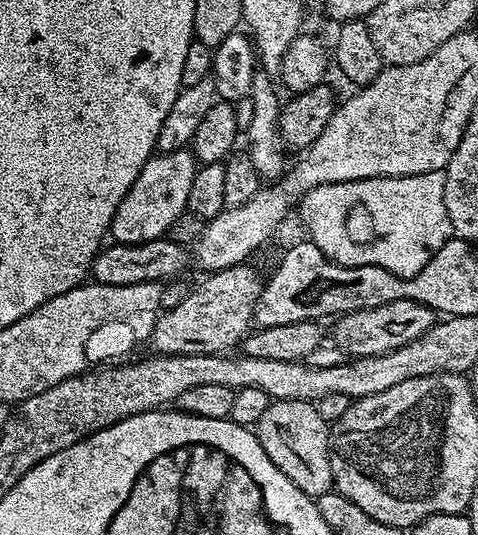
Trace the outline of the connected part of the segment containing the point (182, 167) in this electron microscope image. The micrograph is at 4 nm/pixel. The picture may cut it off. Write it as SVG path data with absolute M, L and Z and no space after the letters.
M188 148L150 157L139 171L135 183L131 183L131 191L123 195L123 203L115 207L115 219L109 228L112 240L118 245L162 240L168 234L171 223L188 210L187 195L191 195L191 183L198 168L199 162Z

